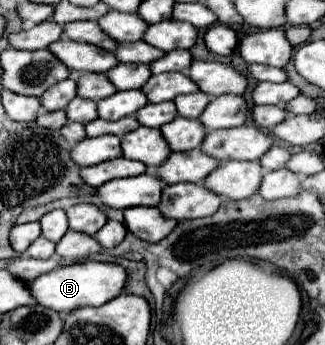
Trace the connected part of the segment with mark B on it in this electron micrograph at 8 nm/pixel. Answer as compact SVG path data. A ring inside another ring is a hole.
M83 261L69 267L59 267L57 271L49 271L47 275L39 275L29 283L29 289L39 305L51 307L57 313L71 313L81 307L97 307L115 297L119 297L125 289L127 273L119 263L95 263Z

